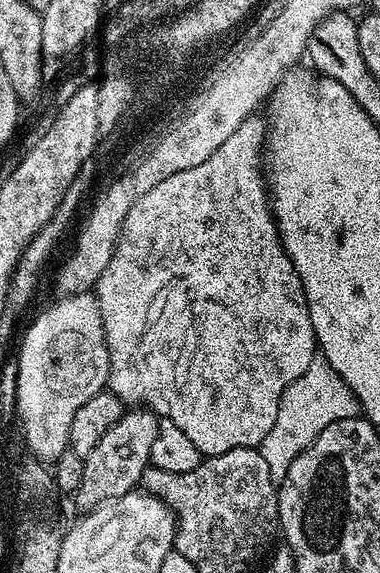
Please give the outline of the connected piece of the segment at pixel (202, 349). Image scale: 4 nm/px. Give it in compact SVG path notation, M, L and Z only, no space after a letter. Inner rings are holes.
M254 114L246 118L239 130L235 130L235 134L231 134L227 142L223 142L223 146L219 146L219 150L207 158L207 162L199 162L199 166L191 166L191 170L179 170L179 174L163 178L159 186L151 186L151 190L147 190L147 194L143 194L143 198L139 198L139 202L127 210L117 245L111 254L111 262L107 262L107 270L103 270L95 285L109 351L108 391L115 393L126 406L144 406L158 418L175 422L195 444L202 457L227 454L227 450L236 448L260 449L263 438L267 438L267 434L271 434L271 426L275 426L275 414L279 414L283 390L287 390L295 378L305 373L319 352L303 282L291 258L285 253L273 217L267 176L263 168L261 172L261 152L263 156L267 144L267 124L259 117Z

